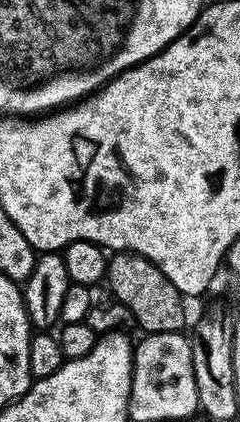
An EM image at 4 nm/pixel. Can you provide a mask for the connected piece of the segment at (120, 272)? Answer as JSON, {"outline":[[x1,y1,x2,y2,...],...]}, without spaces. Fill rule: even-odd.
{"outline":[[115,252,106,266,105,284,110,284,113,300,128,307,133,324,147,333,180,333,187,327,184,298,179,289,147,257]]}

